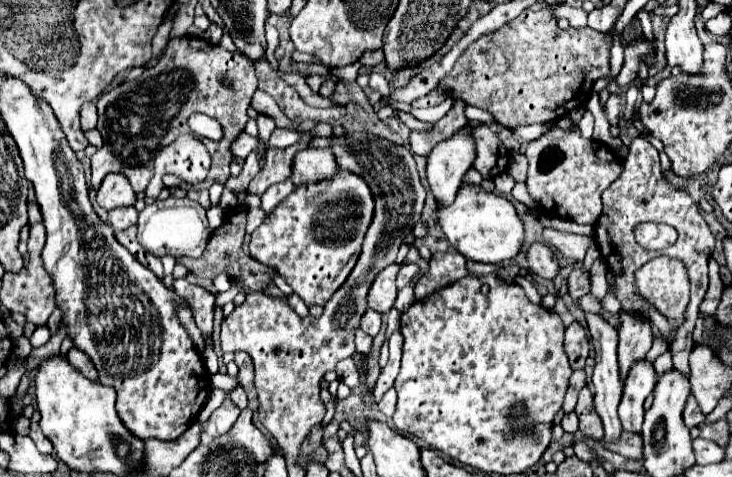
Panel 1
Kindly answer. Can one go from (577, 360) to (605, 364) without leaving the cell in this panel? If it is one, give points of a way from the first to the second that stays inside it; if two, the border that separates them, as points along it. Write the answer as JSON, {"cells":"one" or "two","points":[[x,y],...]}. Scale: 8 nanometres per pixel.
{"cells":"two","points":[[586,326],[587,337],[589,337],[589,340]]}

